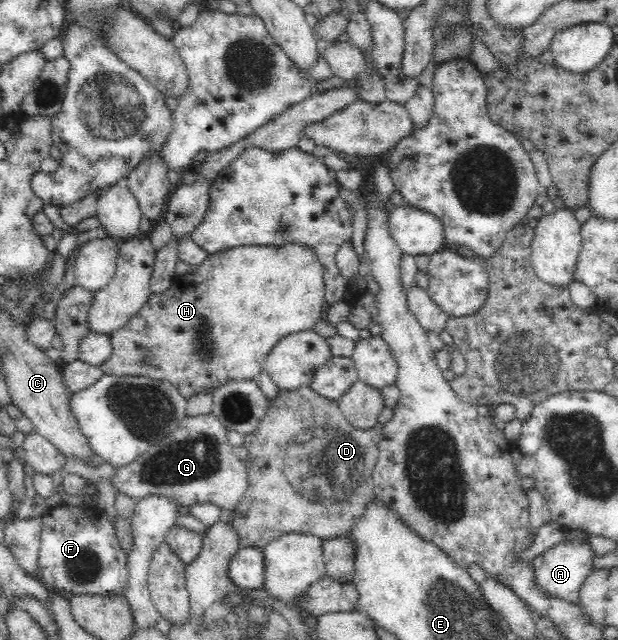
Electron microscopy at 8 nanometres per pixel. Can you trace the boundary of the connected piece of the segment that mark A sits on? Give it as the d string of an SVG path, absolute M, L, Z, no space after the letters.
M564 540L564 542L556 544L556 546L546 550L544 554L540 554L530 562L533 567L535 584L537 584L539 590L552 598L578 604L579 590L584 579L594 570L592 565L593 556L588 541L572 543Z

